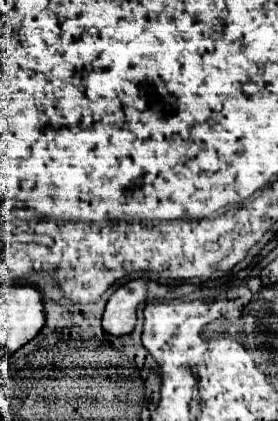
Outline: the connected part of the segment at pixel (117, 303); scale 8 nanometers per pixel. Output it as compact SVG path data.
M138 279L116 289L102 315L104 331L116 337L132 333L136 325L136 307L140 301L146 299L144 293L146 289L142 287L142 283L138 285Z

